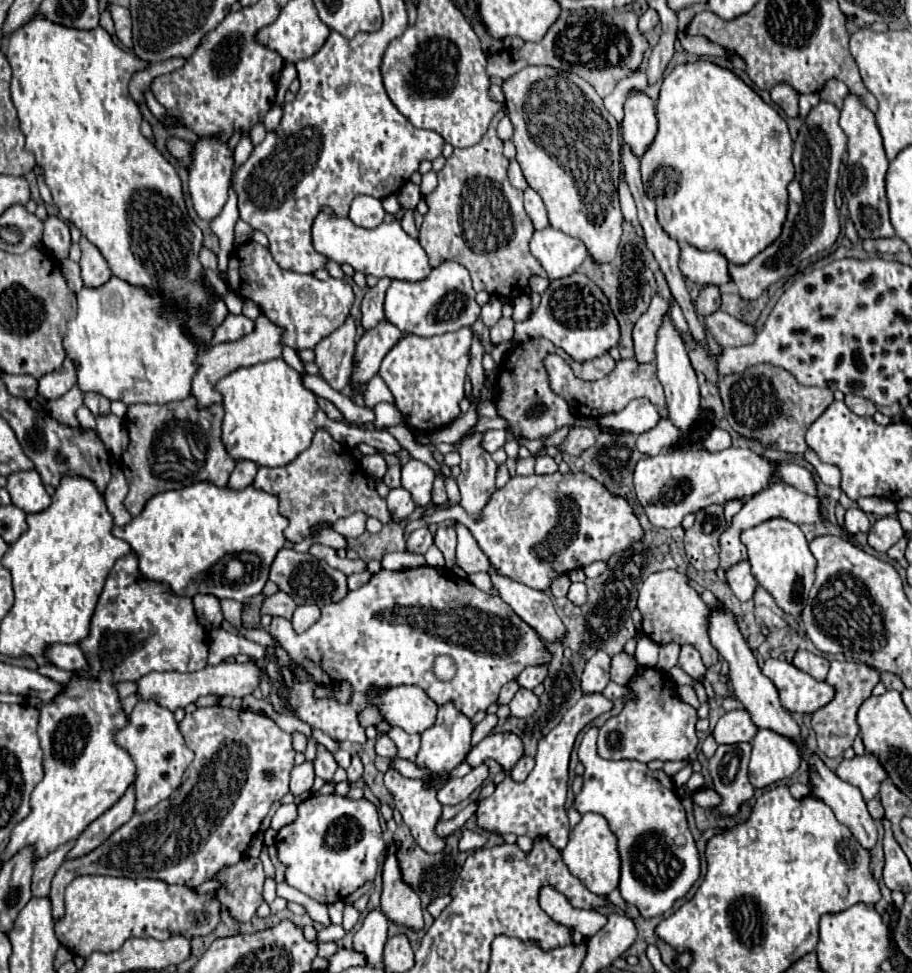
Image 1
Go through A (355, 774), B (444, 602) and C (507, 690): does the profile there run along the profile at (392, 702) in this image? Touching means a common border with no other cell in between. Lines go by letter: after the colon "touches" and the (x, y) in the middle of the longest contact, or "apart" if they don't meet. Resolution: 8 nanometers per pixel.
A: apart
B: touches (400, 685)
C: apart

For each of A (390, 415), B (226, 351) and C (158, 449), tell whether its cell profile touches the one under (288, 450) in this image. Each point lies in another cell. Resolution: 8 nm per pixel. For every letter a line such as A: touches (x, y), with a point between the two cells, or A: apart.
A: touches (377, 428)
B: touches (235, 370)
C: touches (221, 434)

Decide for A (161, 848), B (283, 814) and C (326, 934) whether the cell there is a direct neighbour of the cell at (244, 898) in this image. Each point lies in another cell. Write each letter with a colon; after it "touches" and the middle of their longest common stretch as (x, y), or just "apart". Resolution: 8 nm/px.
A: touches (228, 865)
B: apart
C: apart

